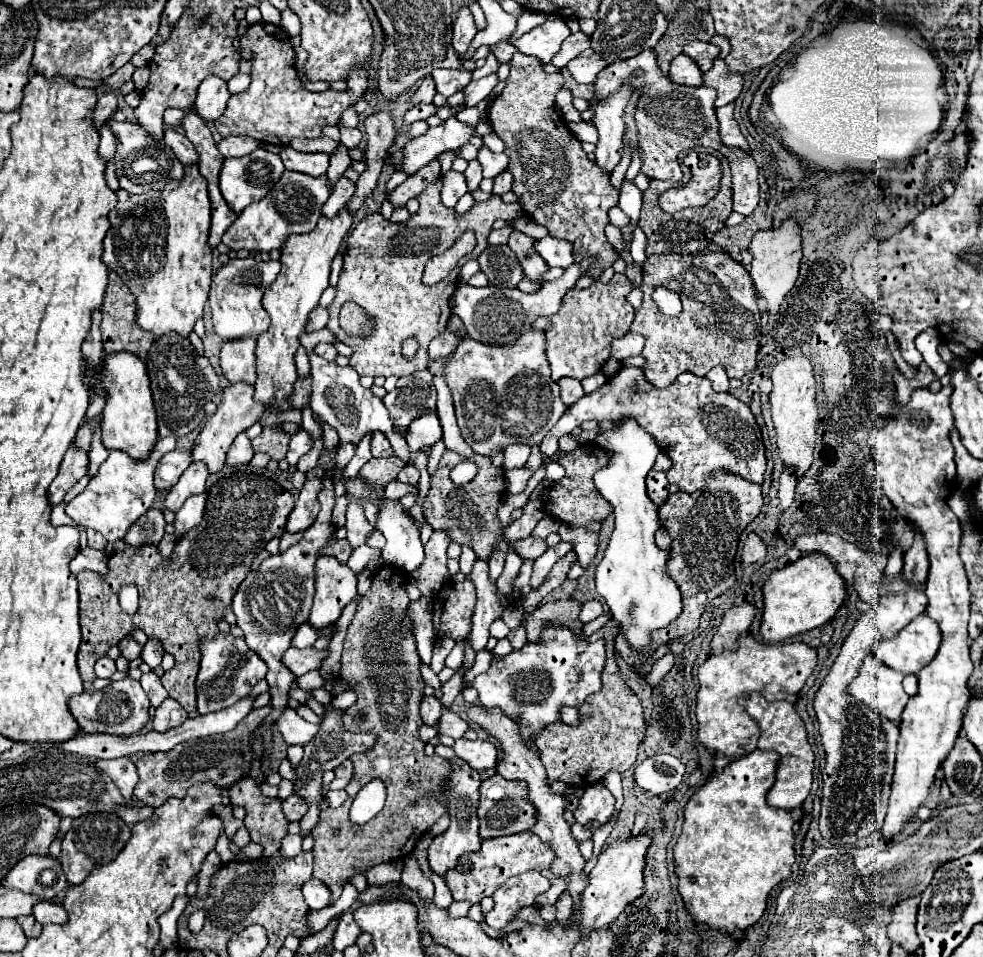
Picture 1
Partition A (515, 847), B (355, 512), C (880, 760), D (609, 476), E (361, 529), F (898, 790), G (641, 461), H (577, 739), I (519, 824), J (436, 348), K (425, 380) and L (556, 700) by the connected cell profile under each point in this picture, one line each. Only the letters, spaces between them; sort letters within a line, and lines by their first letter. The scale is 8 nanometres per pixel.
A
B E
C
D G
F
H
I
J
K
L

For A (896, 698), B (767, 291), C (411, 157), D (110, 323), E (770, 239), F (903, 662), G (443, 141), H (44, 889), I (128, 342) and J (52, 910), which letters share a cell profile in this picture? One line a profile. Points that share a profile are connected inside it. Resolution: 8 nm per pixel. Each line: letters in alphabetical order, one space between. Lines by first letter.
A
B E
C G
D I
F
H
J

